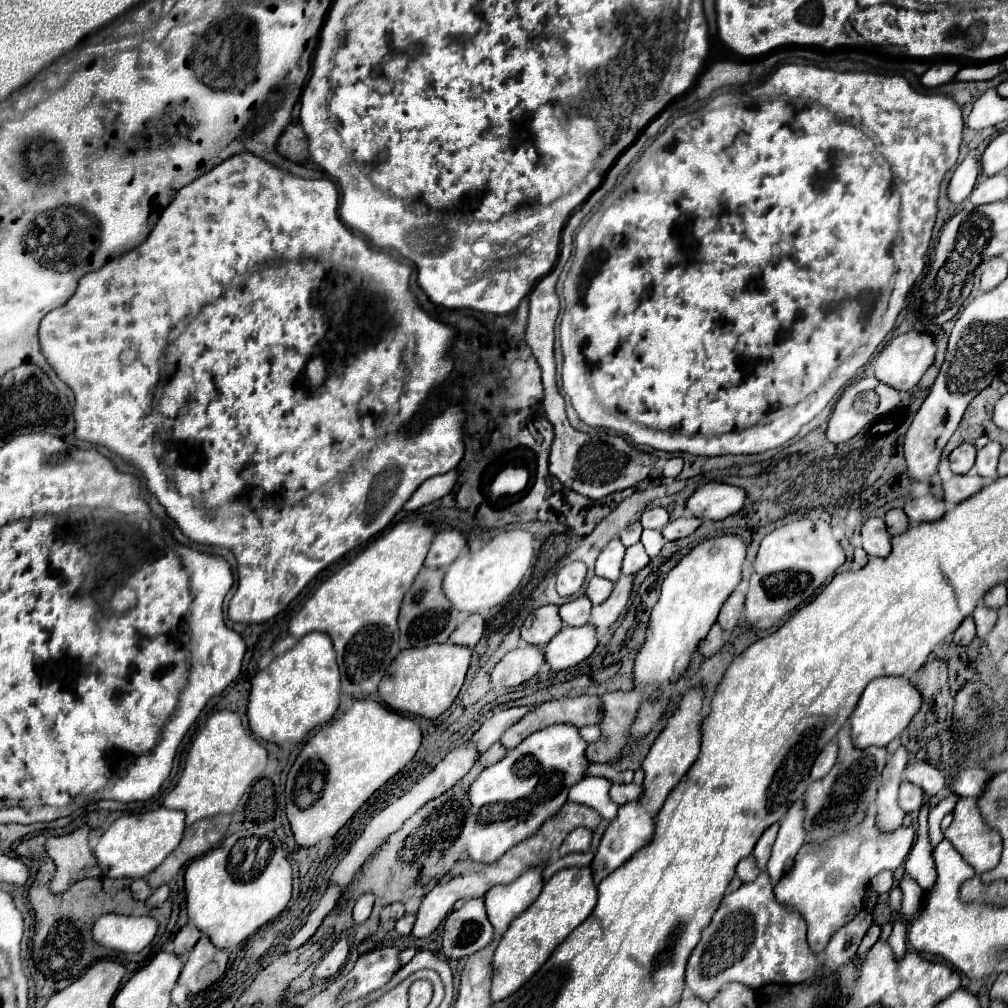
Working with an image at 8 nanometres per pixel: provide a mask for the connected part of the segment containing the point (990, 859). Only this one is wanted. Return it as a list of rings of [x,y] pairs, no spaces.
[[[962,798],[954,808],[954,822],[944,836],[958,848],[962,858],[974,866],[976,874],[992,870],[1000,862],[1002,838],[992,830],[978,808],[978,798]]]

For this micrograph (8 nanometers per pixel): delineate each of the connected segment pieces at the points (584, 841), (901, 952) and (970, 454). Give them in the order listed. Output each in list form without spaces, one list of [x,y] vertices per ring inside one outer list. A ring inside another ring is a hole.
[[[576,828],[560,846],[560,856],[572,854],[572,852],[588,852],[592,842],[592,830],[588,828]]]
[[[898,916],[898,920],[894,922],[894,928],[892,928],[892,934],[888,938],[888,944],[890,944],[896,960],[902,960],[908,952],[908,948],[906,948],[906,930],[908,930],[908,922],[904,922],[904,918]]]
[[[960,444],[950,454],[950,468],[954,474],[968,474],[976,460],[976,446],[974,444]]]

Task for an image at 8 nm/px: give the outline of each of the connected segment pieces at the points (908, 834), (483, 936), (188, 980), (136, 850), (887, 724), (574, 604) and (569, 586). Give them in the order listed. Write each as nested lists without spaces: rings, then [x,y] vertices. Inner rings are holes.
[[[870,810],[858,826],[836,834],[836,838],[828,838],[822,844],[804,844],[800,848],[792,870],[776,882],[774,894],[780,904],[794,906],[808,922],[808,944],[812,952],[820,954],[832,934],[866,908],[864,896],[870,880],[882,870],[896,870],[910,852],[912,842],[912,826],[900,826],[892,832],[882,832],[876,826],[874,810]]]
[[[472,898],[460,910],[454,910],[446,918],[442,950],[448,958],[460,960],[486,948],[492,938],[494,926],[486,916],[484,898]]]
[[[202,934],[200,942],[192,948],[182,974],[178,978],[178,984],[188,986],[192,994],[198,994],[200,990],[214,984],[226,970],[230,950],[218,950],[206,934]]]
[[[156,808],[142,814],[124,814],[120,816],[100,838],[94,854],[100,862],[102,874],[108,878],[144,878],[154,868],[162,864],[162,860],[180,844],[184,834],[184,812],[170,808]]]
[[[882,676],[872,680],[852,718],[850,718],[850,726],[852,726],[852,740],[854,746],[886,746],[890,740],[894,740],[896,736],[902,734],[902,730],[910,724],[910,720],[916,716],[916,712],[922,706],[922,694],[920,690],[906,678],[906,676]]]
[[[586,596],[570,600],[560,606],[560,618],[564,626],[584,626],[590,618],[592,602]]]
[[[572,562],[572,564],[564,566],[558,572],[558,582],[556,582],[558,594],[572,596],[584,584],[584,578],[586,578],[586,566],[582,562]]]

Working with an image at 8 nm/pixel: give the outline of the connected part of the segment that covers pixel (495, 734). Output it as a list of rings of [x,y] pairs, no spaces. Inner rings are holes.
[[[516,706],[516,708],[508,708],[508,710],[502,710],[502,712],[496,712],[494,716],[490,716],[482,724],[482,728],[476,732],[476,742],[480,742],[480,752],[486,752],[496,740],[500,740],[500,736],[512,724],[516,724],[530,710],[534,710],[534,706]]]

